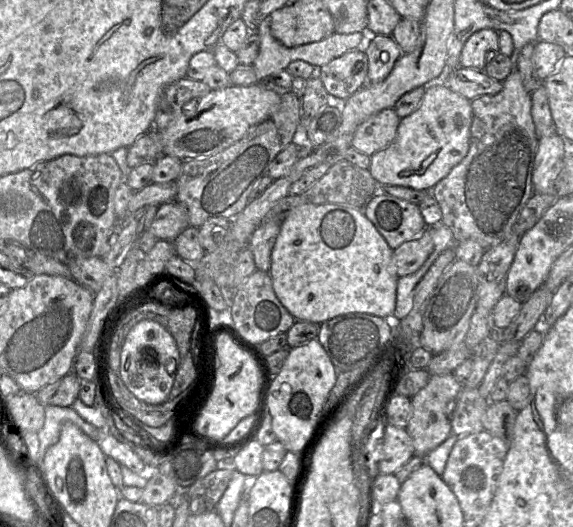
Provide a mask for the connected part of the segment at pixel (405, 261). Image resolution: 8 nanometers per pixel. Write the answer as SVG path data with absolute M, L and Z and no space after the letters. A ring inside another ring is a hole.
M426 227L417 238L402 243L393 251L395 271L404 277L417 271L434 249L434 227Z

